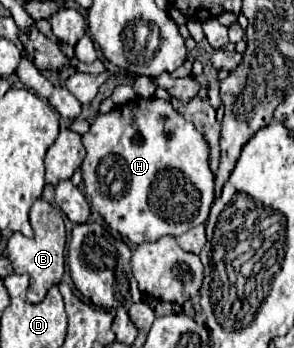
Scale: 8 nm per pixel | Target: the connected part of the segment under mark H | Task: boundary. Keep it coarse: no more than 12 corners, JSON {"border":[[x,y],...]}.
{"border":[[168,100],[82,136],[84,190],[132,244],[214,202],[210,146]]}

